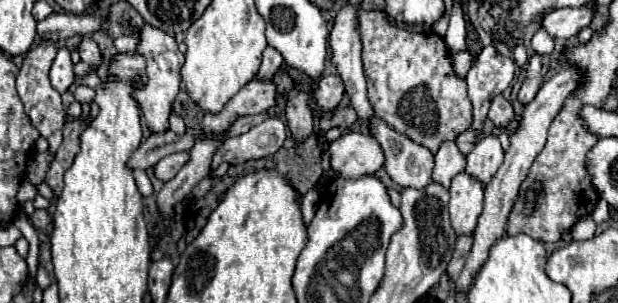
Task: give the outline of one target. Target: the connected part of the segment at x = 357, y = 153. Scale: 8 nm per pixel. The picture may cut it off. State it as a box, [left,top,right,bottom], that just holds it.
[328,133,384,179]

